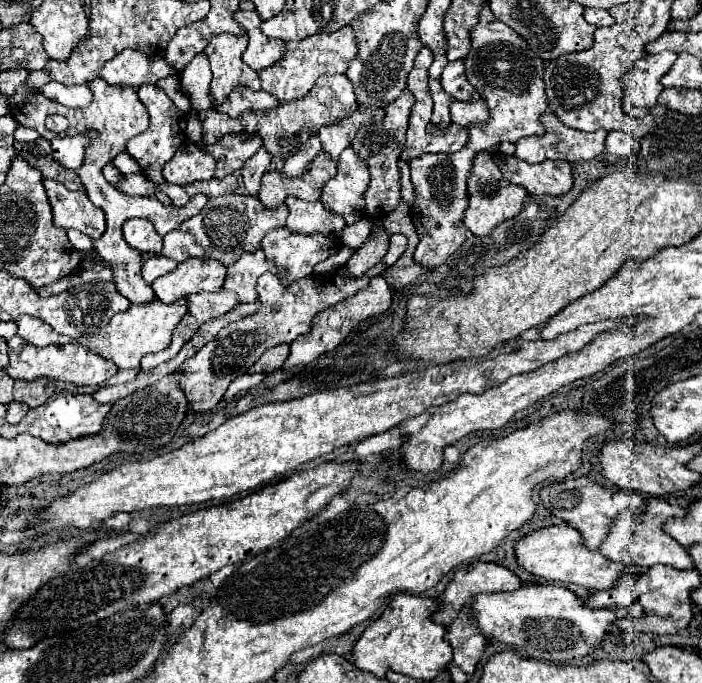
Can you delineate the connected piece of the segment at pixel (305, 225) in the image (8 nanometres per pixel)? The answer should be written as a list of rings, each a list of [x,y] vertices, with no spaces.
[[[289,196],[285,200],[285,204],[289,208],[289,218],[287,218],[285,226],[291,232],[301,232],[301,234],[317,232],[317,234],[335,238],[345,228],[345,220],[341,220],[341,216],[325,210],[319,200],[303,202],[303,200]]]

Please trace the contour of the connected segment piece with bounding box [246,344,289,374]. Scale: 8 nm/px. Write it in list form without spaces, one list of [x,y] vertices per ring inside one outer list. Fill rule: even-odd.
[[[279,344],[279,346],[273,346],[269,348],[269,352],[265,352],[261,356],[261,360],[257,360],[257,364],[253,366],[253,372],[246,372],[250,374],[275,372],[283,366],[283,362],[287,360],[289,356],[289,346],[287,344]]]

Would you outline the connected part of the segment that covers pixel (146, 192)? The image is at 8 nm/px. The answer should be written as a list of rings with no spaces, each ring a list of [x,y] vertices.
[[[121,174],[119,182],[115,184],[115,188],[123,194],[131,194],[131,196],[155,196],[165,204],[171,204],[171,200],[157,188],[157,184],[153,184],[151,180],[147,180],[143,174]]]

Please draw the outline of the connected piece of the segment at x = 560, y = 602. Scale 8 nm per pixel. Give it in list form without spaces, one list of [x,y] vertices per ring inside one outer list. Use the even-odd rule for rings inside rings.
[[[521,584],[513,592],[481,594],[471,600],[471,610],[477,618],[477,628],[485,638],[499,640],[521,654],[553,664],[567,664],[585,658],[601,646],[601,638],[621,616],[643,616],[643,608],[633,604],[625,610],[589,608],[571,590],[553,584]]]

